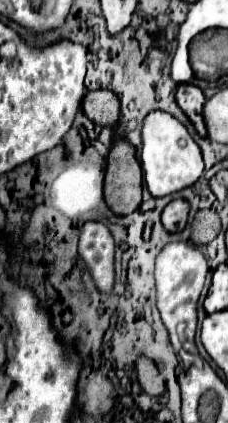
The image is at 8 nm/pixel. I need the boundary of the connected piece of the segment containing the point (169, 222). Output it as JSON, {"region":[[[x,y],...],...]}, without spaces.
{"region":[[[175,199],[163,209],[161,221],[169,233],[177,233],[185,229],[187,217],[189,217],[189,203],[185,199]]]}

